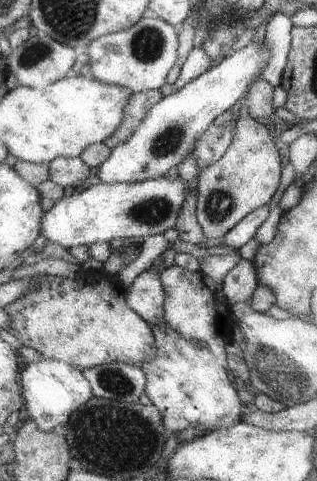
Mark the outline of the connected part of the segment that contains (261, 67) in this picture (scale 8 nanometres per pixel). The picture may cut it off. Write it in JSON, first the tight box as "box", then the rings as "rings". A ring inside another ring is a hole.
{"box":[99,39,271,185],"rings":[[[263,39],[263,43],[253,43],[251,41],[241,51],[231,53],[219,67],[205,71],[201,77],[193,79],[183,89],[177,89],[175,95],[169,95],[161,103],[157,103],[147,113],[145,121],[139,125],[139,129],[135,131],[131,141],[121,143],[117,149],[113,149],[111,159],[99,167],[99,177],[103,179],[103,183],[115,185],[115,183],[145,183],[145,181],[155,181],[155,179],[161,179],[171,167],[179,167],[187,159],[187,155],[193,153],[195,143],[199,141],[201,135],[207,133],[207,129],[215,123],[215,119],[219,119],[223,113],[231,111],[231,107],[239,99],[245,99],[245,95],[249,93],[251,85],[257,83],[259,75],[265,71],[267,63],[269,63],[269,57],[271,57],[271,47],[267,45],[265,39]]]}

